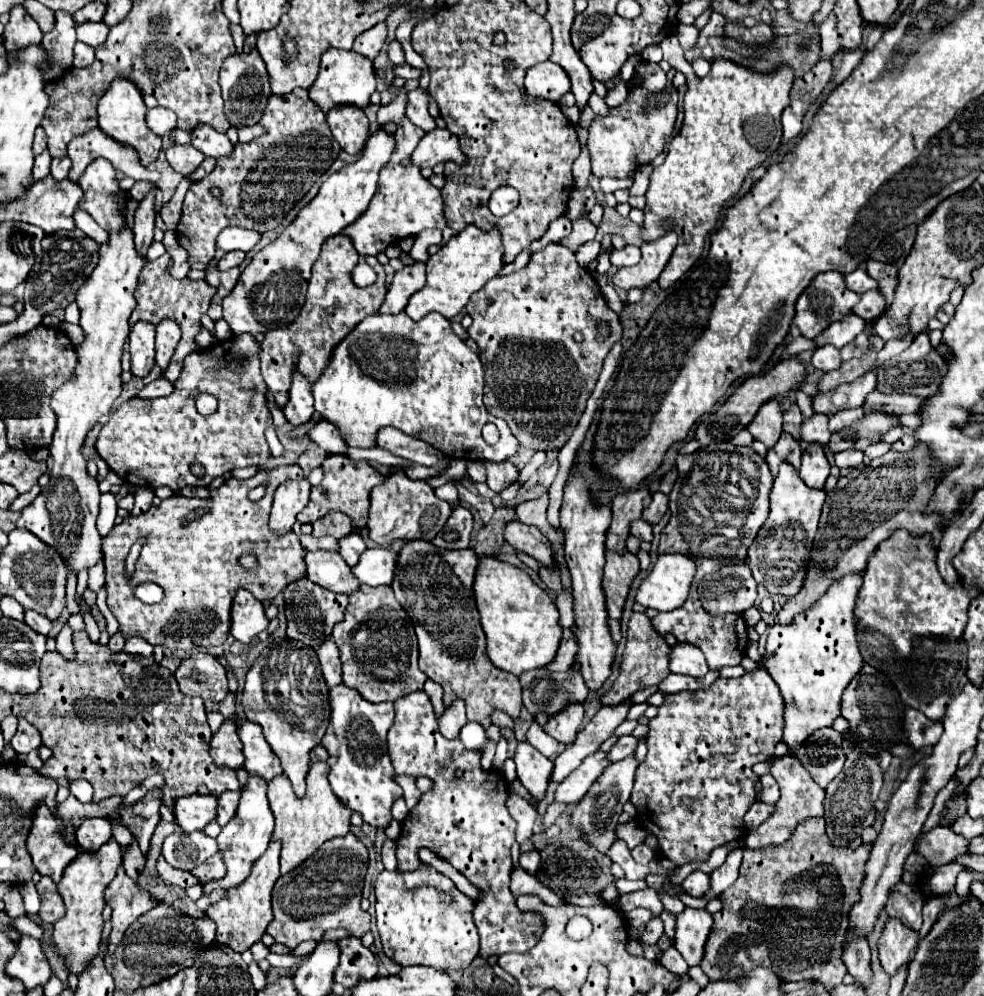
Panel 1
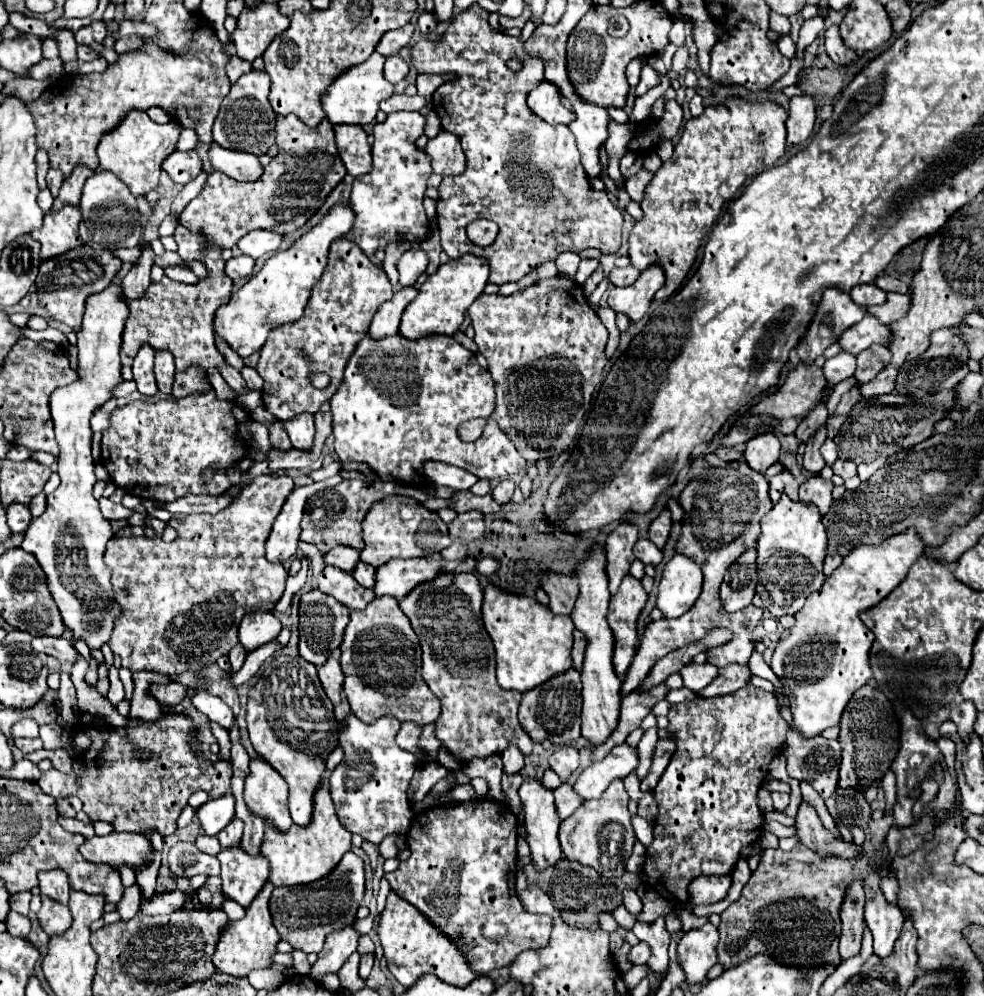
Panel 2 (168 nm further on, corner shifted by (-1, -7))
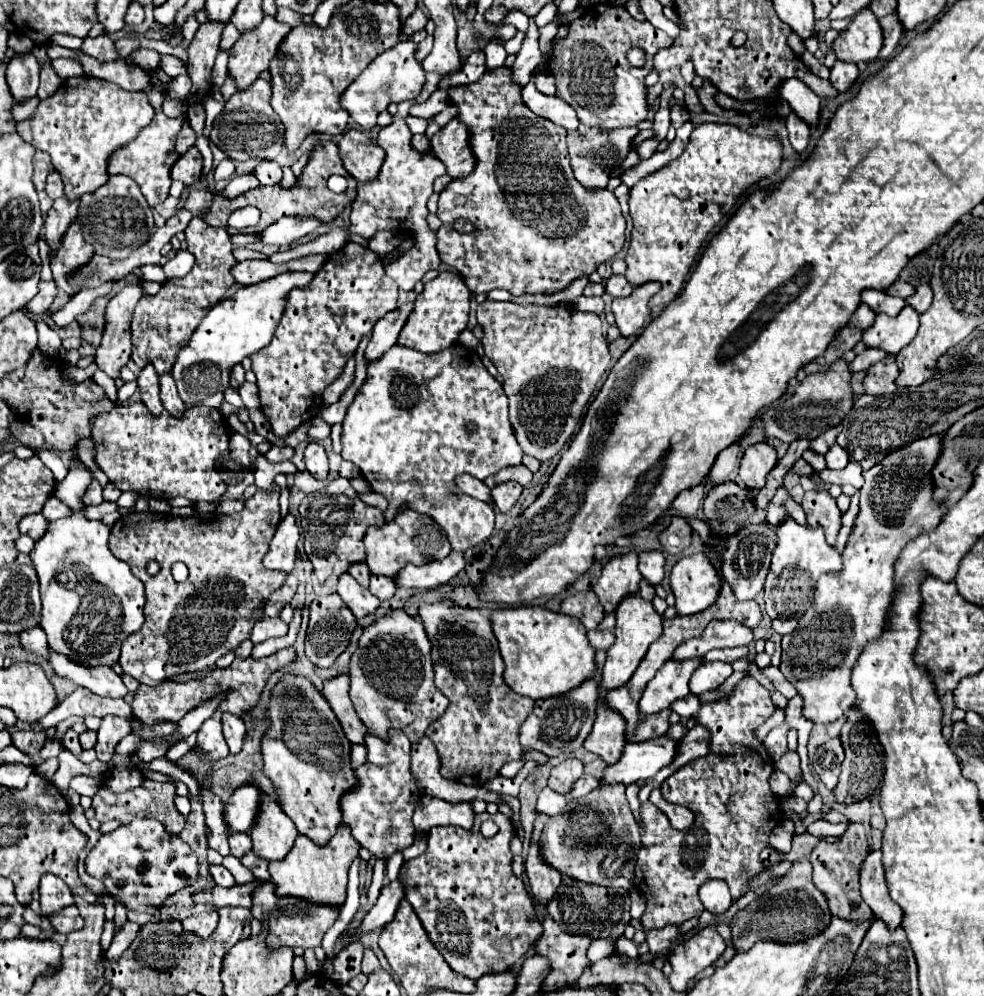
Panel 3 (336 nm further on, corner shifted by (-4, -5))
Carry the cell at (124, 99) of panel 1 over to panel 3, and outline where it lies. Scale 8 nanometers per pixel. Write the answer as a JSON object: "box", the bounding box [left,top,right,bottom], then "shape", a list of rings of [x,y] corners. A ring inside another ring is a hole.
{"box":[107,77,187,206],"shape":[[[149,77],[149,88],[143,90],[147,96],[153,108],[155,108],[155,116],[151,120],[149,126],[145,126],[135,140],[127,142],[125,146],[119,146],[107,160],[107,170],[109,174],[127,174],[131,176],[143,196],[147,198],[147,204],[149,206],[155,206],[159,202],[163,202],[169,194],[169,186],[171,186],[171,176],[169,176],[169,170],[171,166],[175,164],[175,160],[179,158],[177,150],[175,150],[175,142],[177,142],[177,136],[179,132],[183,130],[183,124],[187,122],[187,114],[179,116],[179,118],[167,118],[162,112],[162,104],[167,98],[166,91],[163,87],[155,86],[151,83]]]}

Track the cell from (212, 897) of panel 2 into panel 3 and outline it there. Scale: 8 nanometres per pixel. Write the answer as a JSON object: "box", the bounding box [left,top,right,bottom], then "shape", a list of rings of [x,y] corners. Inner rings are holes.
{"box":[183,908,219,938],"shape":[[[211,908],[211,910],[205,910],[205,912],[199,912],[199,914],[189,916],[187,920],[183,920],[183,926],[185,926],[185,930],[195,932],[195,934],[199,934],[201,938],[205,938],[205,936],[209,936],[209,934],[215,930],[217,920],[219,920],[217,910]]]}

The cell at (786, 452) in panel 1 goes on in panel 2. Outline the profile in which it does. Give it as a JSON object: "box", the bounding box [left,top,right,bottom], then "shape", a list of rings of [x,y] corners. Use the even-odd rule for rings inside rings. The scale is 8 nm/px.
{"box":[770,470,798,504],"shape":[[[786,470],[782,474],[776,474],[774,478],[770,478],[770,500],[772,500],[772,504],[776,504],[782,494],[790,496],[790,500],[794,500],[794,502],[798,500],[798,482]]]}

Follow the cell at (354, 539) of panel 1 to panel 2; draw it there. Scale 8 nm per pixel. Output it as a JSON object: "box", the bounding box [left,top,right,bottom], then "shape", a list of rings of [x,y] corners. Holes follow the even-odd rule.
{"box":[354,564,376,588],"shape":[[[358,564],[356,566],[356,570],[354,570],[354,580],[360,584],[360,586],[364,586],[364,588],[374,588],[374,572],[376,572],[376,568],[372,568],[372,566],[366,566],[366,564]]]}

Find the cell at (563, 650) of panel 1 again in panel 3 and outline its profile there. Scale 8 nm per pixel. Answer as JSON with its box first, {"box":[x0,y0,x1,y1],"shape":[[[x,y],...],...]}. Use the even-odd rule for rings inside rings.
{"box":[587,614,616,650],"shape":[[[613,614],[605,616],[595,630],[587,632],[589,644],[591,644],[595,650],[607,650],[607,648],[615,642],[615,634],[613,634],[615,625],[616,618],[613,618]]]}

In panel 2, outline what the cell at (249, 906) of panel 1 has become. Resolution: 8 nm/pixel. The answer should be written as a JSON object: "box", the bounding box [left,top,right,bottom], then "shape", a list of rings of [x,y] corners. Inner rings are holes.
{"box":[212,882,280,978],"shape":[[[268,882],[262,888],[262,892],[254,898],[252,906],[246,910],[246,916],[238,922],[230,922],[228,928],[222,932],[220,942],[216,946],[216,952],[212,956],[212,962],[214,962],[218,972],[230,974],[230,976],[236,976],[236,978],[246,978],[252,970],[270,968],[274,964],[272,956],[276,954],[276,944],[280,942],[280,936],[278,936],[278,930],[272,924],[270,910],[268,910],[268,900],[270,900],[272,888],[274,886]]]}

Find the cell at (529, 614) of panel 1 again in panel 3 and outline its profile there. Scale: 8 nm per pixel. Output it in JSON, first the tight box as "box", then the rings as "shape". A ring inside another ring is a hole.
{"box":[491,606,595,700],"shape":[[[519,606],[519,608],[503,608],[491,612],[491,624],[495,638],[499,640],[499,650],[505,662],[505,682],[507,686],[523,696],[533,700],[549,698],[551,694],[563,694],[565,690],[573,690],[585,678],[591,678],[595,672],[595,650],[587,642],[587,632],[581,626],[579,618],[565,616],[561,612],[551,612],[541,606]]]}

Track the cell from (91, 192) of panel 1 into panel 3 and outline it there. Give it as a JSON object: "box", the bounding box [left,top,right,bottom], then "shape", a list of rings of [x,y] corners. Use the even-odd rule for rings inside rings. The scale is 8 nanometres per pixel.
{"box":[77,176,153,260],"shape":[[[109,176],[109,180],[91,194],[81,196],[81,206],[77,214],[85,242],[89,242],[97,254],[109,256],[113,260],[127,258],[135,248],[147,242],[153,232],[151,208],[145,202],[139,186],[129,176]]]}

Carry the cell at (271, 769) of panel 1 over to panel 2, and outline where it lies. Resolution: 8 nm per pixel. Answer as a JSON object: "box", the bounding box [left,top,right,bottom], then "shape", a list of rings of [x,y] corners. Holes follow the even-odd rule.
{"box":[244,758,292,830],"shape":[[[262,758],[250,762],[244,800],[250,812],[272,824],[276,830],[290,830],[292,818],[288,812],[288,786]]]}

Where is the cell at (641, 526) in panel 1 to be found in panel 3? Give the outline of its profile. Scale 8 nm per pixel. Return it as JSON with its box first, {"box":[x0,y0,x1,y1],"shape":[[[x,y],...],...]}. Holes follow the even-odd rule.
{"box":[639,550,665,584],"shape":[[[649,550],[639,554],[639,570],[643,578],[647,578],[651,584],[659,584],[663,580],[663,566],[665,556],[661,550]]]}

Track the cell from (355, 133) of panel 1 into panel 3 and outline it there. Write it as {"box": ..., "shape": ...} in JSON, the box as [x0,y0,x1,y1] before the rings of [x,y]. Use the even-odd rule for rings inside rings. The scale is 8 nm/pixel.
{"box":[339,130,385,182],"shape":[[[347,130],[339,140],[339,154],[347,172],[361,182],[373,180],[379,174],[385,152],[359,130]]]}

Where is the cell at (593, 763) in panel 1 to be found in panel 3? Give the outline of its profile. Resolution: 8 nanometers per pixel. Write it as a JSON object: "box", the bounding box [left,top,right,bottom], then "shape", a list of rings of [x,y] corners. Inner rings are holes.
{"box":[601,736,677,784],"shape":[[[669,736],[645,742],[627,742],[621,758],[615,764],[605,766],[601,784],[613,784],[613,782],[631,784],[637,780],[647,780],[673,760],[675,748],[677,740]]]}

